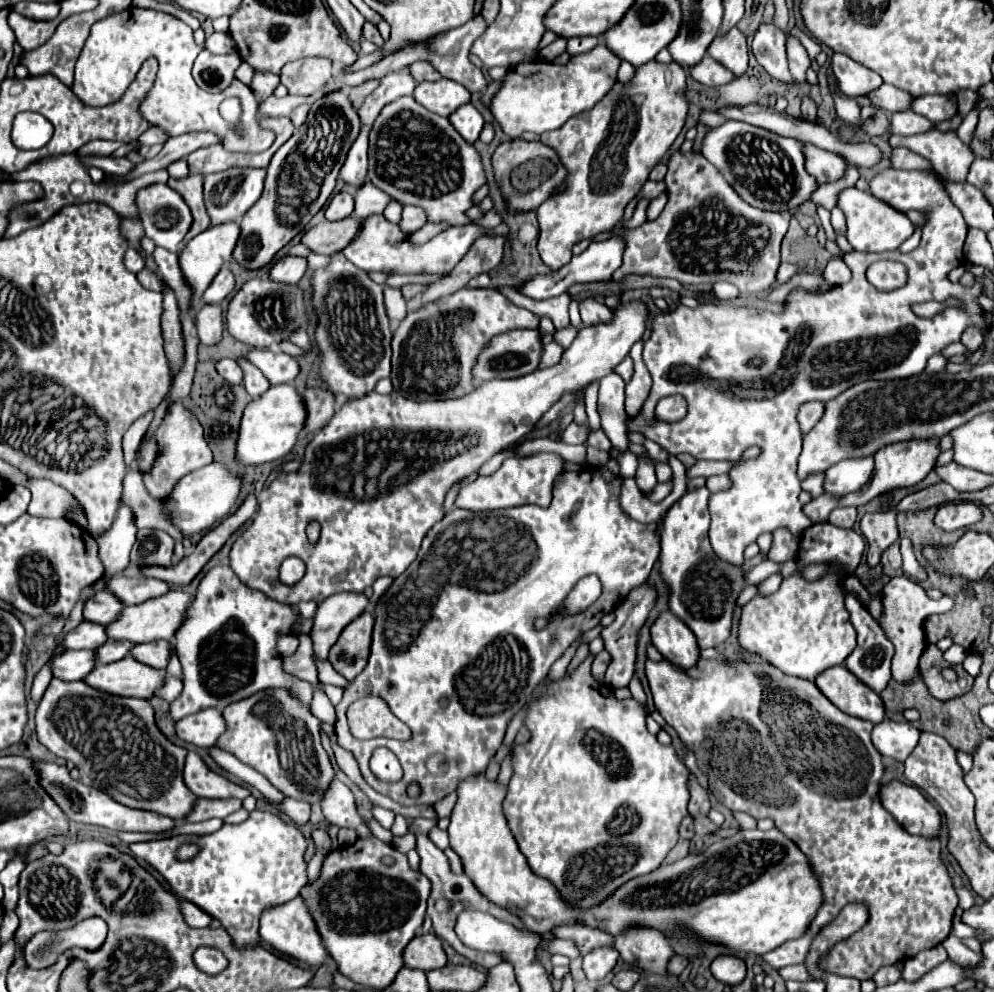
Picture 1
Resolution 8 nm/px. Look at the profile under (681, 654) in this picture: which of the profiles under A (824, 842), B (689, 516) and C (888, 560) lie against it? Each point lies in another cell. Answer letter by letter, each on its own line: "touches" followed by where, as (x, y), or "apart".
A: touches (678, 665)
B: touches (687, 627)
C: apart

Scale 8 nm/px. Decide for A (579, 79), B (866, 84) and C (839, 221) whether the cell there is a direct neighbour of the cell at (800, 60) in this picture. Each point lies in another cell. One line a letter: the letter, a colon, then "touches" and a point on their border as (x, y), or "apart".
A: apart
B: apart
C: apart

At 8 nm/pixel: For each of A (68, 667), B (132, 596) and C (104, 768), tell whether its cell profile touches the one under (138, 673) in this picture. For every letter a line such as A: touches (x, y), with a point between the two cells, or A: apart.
A: touches (89, 672)
B: apart
C: touches (114, 693)

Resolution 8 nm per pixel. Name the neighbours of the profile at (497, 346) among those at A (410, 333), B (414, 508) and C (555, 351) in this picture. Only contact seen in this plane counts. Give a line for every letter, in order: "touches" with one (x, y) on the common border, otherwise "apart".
A: touches (490, 342)
B: touches (507, 378)
C: touches (540, 357)

